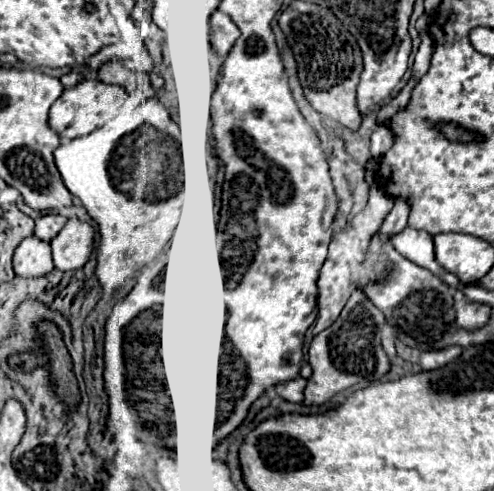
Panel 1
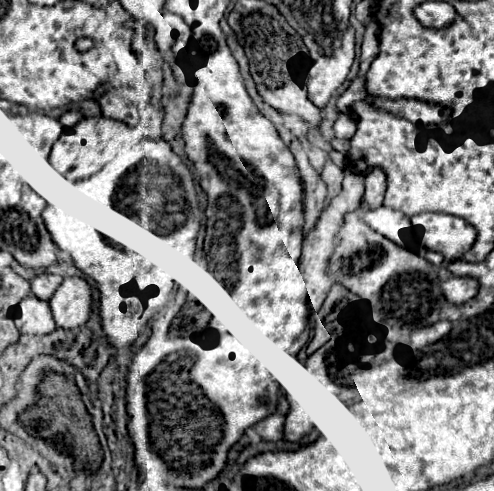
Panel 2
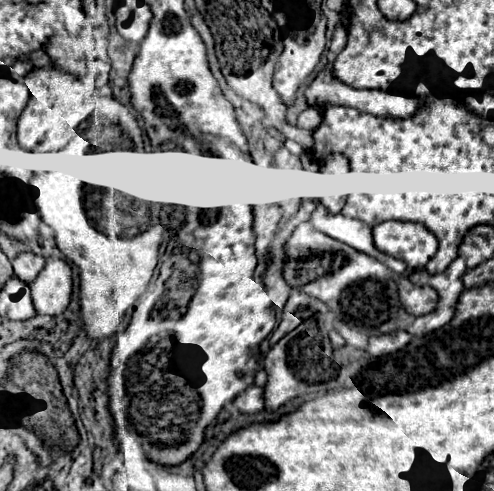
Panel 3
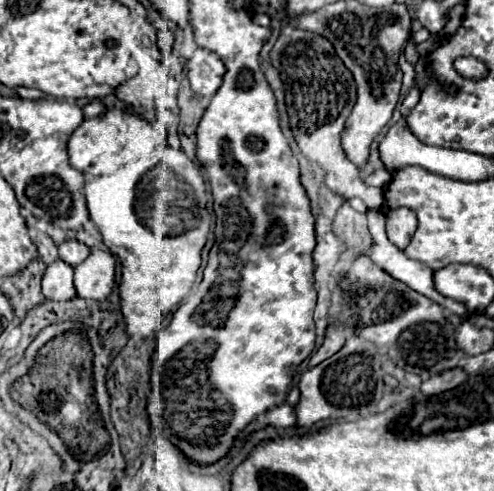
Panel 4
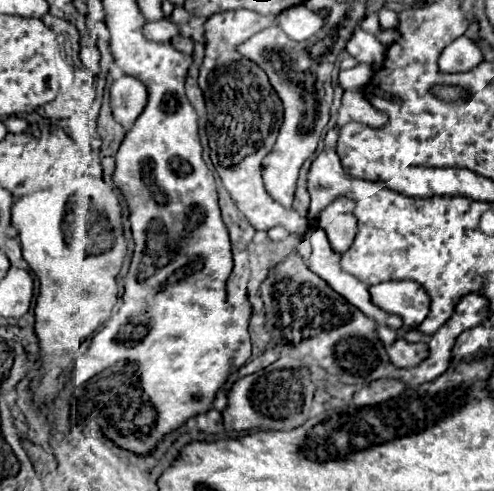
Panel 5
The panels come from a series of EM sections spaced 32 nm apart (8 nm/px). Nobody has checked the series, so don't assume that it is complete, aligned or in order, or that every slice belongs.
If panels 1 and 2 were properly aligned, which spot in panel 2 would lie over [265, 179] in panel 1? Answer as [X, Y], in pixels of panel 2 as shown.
[249, 198]

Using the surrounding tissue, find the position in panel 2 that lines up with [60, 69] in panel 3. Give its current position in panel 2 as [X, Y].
[111, 115]

